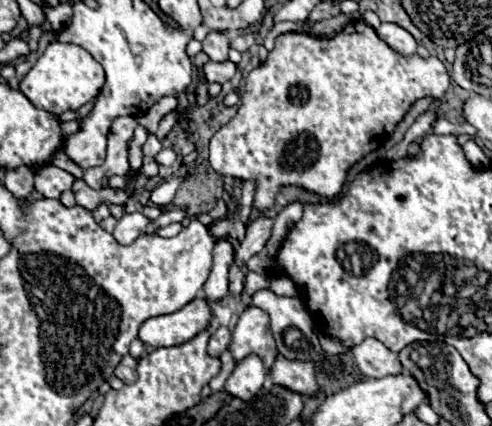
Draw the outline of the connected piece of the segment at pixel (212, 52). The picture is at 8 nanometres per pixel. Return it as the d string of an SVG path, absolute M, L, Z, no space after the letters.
M212 31L206 35L206 39L202 41L204 53L212 59L212 61L228 61L228 49L230 49L230 41L226 37L226 33L220 31Z

